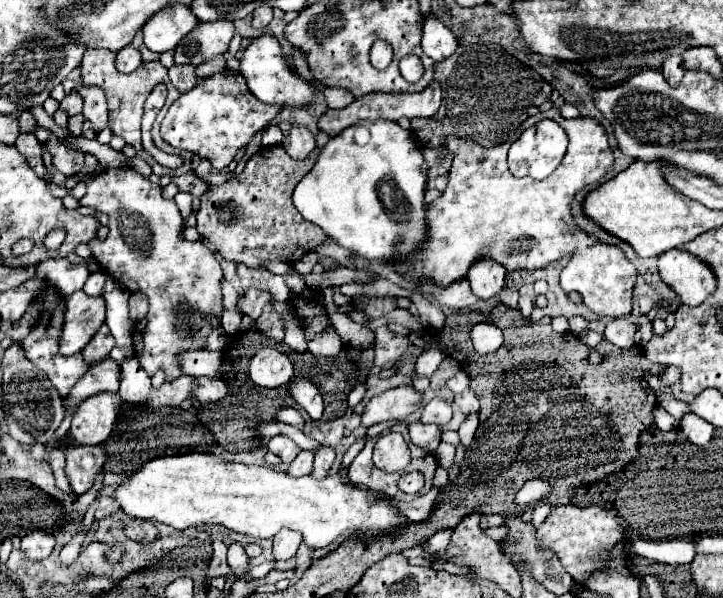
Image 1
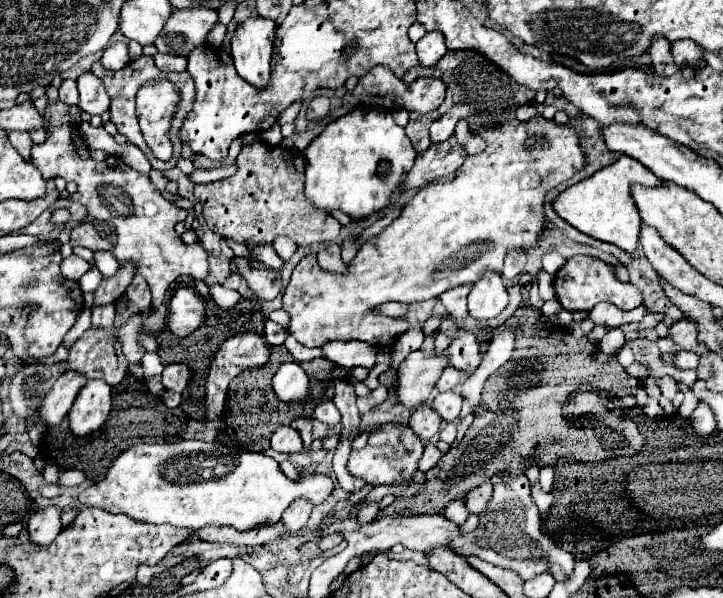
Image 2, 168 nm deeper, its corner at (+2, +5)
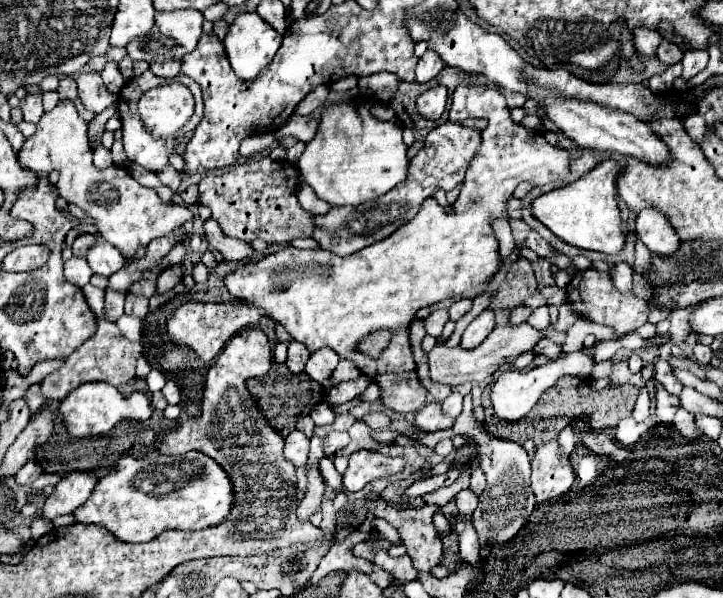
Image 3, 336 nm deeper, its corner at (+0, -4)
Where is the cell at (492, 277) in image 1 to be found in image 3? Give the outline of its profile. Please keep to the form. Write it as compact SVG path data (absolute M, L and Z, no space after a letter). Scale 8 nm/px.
M486 309L486 311L482 311L468 327L466 327L466 331L464 331L464 335L462 335L462 339L460 339L460 347L462 349L474 349L474 347L478 347L484 339L486 339L486 335L490 335L490 331L494 329L494 311L492 309Z

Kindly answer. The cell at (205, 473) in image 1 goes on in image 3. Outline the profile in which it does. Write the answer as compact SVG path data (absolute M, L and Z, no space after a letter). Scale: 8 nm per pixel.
M200 451L164 457L148 453L140 459L122 457L106 477L102 477L90 499L74 511L76 523L100 525L118 541L146 543L164 529L198 531L224 521L232 509L232 483L222 467Z

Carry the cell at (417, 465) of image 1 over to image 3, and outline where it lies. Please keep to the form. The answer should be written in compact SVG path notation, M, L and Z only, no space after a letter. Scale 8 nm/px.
M356 451L348 459L348 469L342 475L342 483L346 491L360 491L364 485L396 475L404 469L404 459L402 457L386 457L374 451Z

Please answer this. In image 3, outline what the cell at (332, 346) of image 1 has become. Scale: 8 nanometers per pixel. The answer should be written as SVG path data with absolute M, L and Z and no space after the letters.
M342 359L342 361L338 363L338 367L334 369L334 373L332 373L332 381L328 381L324 387L330 389L330 387L336 387L336 385L340 385L340 383L344 383L344 381L352 381L352 379L356 379L356 377L360 377L358 367L356 367L352 361Z

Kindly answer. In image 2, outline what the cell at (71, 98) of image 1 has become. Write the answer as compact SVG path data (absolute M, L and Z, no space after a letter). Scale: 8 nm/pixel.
M64 80L60 86L60 100L68 106L78 104L78 90L76 90L76 82L74 80Z

